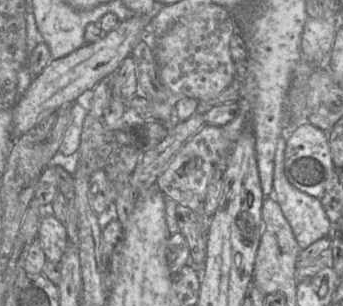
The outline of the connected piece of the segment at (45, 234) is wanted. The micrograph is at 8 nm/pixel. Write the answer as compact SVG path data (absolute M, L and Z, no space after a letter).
M48 214L40 222L37 239L41 242L47 260L60 263L68 247L65 225L53 214Z

